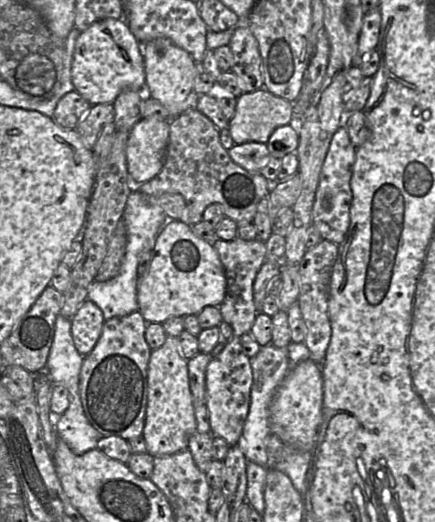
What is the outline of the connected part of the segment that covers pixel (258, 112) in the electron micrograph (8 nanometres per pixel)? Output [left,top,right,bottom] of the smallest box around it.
[228,88,293,144]

